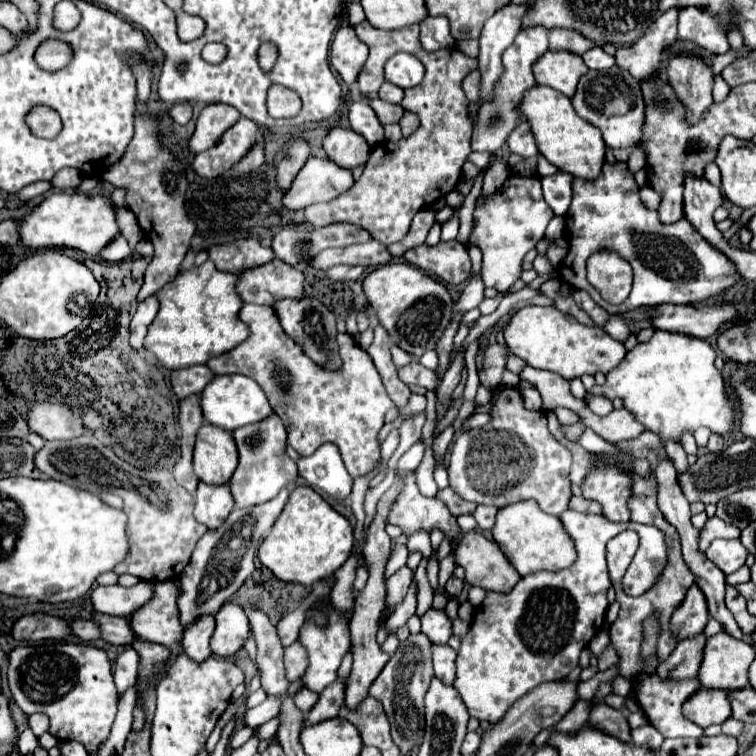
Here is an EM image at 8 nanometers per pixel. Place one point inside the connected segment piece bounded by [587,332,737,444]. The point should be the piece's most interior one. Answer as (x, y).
(670, 384)

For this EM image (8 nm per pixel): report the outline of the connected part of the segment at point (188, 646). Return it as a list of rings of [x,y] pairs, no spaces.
[[[207,614],[205,618],[197,618],[191,624],[191,628],[187,626],[185,638],[183,638],[185,654],[189,654],[197,662],[201,662],[207,656],[211,656],[209,638],[211,638],[213,630],[215,630],[215,614]]]

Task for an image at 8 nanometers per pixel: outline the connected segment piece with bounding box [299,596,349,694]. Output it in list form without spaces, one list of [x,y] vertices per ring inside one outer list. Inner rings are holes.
[[[323,596],[319,598],[327,604],[327,610],[329,610],[329,624],[325,628],[319,628],[315,622],[311,620],[305,620],[305,624],[301,626],[301,634],[299,634],[299,640],[301,644],[307,648],[309,652],[309,668],[307,672],[303,674],[303,684],[305,688],[313,690],[313,692],[321,692],[325,690],[331,682],[337,680],[337,668],[341,664],[341,658],[345,656],[345,652],[349,650],[349,626],[347,626],[347,618],[341,616],[337,610],[331,608],[329,604],[329,596]]]

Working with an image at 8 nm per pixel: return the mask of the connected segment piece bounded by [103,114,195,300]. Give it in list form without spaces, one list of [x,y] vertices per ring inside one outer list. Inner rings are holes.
[[[137,114],[133,142],[127,146],[123,158],[103,174],[103,180],[111,182],[115,188],[127,190],[125,196],[127,208],[133,210],[143,234],[151,240],[155,248],[155,256],[147,266],[145,282],[137,296],[137,300],[145,300],[147,296],[155,294],[159,288],[163,288],[169,280],[177,276],[179,264],[185,252],[189,250],[189,240],[195,234],[195,222],[189,220],[183,206],[187,190],[183,164],[175,160],[167,148],[161,146],[157,134],[157,120],[143,118]]]

